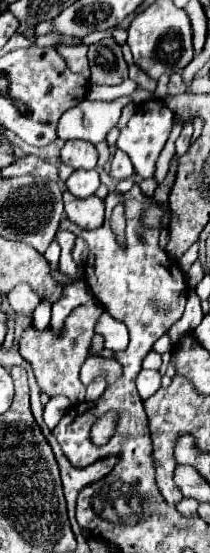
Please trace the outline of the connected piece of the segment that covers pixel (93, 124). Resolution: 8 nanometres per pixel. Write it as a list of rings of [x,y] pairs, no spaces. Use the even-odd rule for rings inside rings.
[[[136,89],[132,95],[124,95],[114,101],[84,99],[62,115],[62,121],[58,123],[58,137],[64,141],[86,139],[96,145],[106,139],[108,131],[118,123],[120,113],[128,103],[140,105],[154,99],[156,99],[154,95],[142,89]],[[98,137],[104,137],[104,139],[98,139]]]

